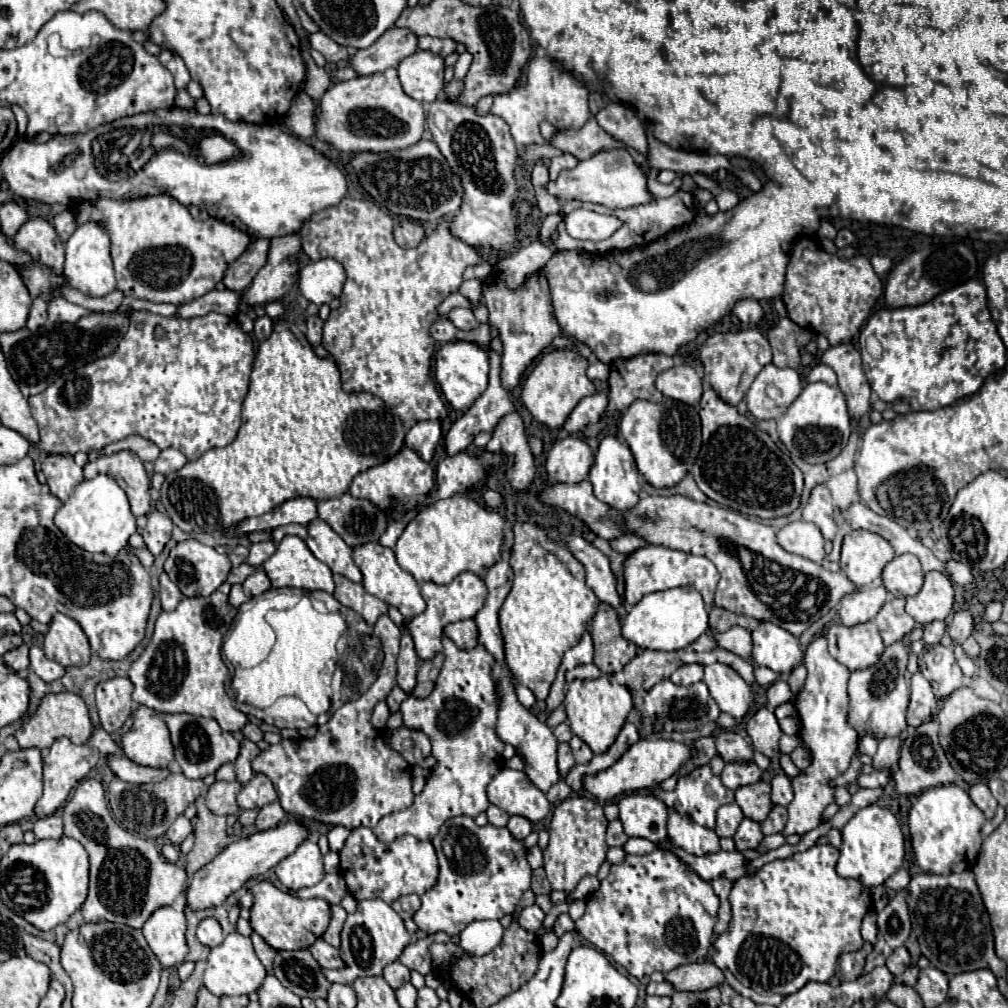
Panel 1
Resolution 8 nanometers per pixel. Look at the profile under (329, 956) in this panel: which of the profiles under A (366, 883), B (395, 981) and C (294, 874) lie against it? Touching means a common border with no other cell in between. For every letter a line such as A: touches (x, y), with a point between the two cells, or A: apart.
A: apart
B: apart
C: apart

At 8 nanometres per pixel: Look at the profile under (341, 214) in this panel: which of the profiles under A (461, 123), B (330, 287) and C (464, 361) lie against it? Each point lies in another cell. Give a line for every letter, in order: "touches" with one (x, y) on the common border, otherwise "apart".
A: touches (460, 237)
B: touches (338, 263)
C: touches (435, 380)

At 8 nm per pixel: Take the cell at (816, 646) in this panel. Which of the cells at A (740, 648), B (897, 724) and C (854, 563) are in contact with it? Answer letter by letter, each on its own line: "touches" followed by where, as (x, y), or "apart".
A: apart
B: touches (849, 708)
C: apart

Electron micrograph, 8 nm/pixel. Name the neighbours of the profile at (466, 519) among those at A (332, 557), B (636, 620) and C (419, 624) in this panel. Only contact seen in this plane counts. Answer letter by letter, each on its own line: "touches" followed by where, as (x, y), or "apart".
A: apart
B: apart
C: touches (453, 579)

